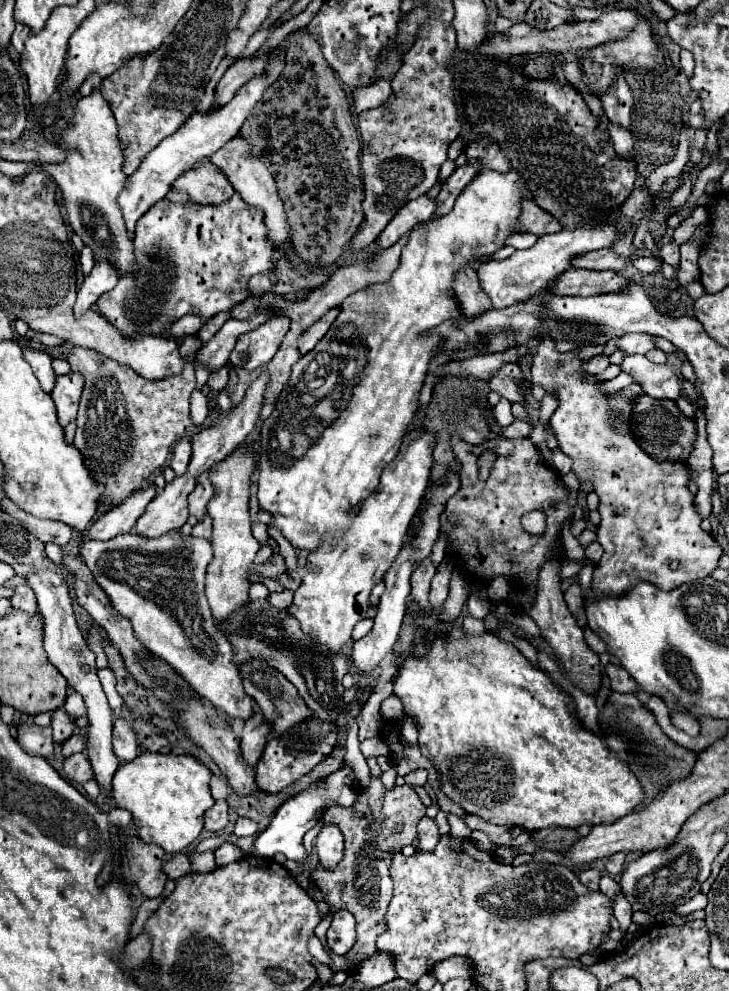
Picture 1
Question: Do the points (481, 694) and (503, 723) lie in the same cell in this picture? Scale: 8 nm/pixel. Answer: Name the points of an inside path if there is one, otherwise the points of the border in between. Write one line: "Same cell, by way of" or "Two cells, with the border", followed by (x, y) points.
Same cell, by way of (493, 715)

